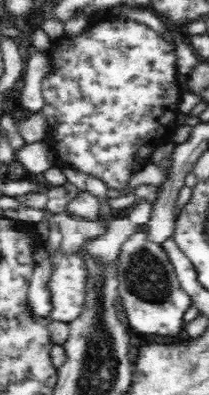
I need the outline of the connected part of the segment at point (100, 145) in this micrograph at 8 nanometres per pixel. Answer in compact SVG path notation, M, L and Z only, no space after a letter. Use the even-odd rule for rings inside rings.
M119 16L115 21L103 21L97 25L87 25L86 28L77 35L63 35L50 41L50 47L45 53L51 65L51 71L43 77L41 88L44 98L44 107L42 116L47 122L46 136L49 150L53 153L54 164L52 167L63 169L76 169L85 175L96 177L105 183L108 189L124 190L131 185L131 179L150 163L153 152L161 145L172 143L176 130L179 127L179 115L182 112L179 107L180 95L183 93L181 83L178 81L178 65L175 45L169 45L163 40L154 28L147 26L145 23L137 22L127 16Z

